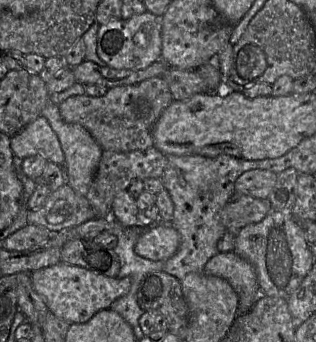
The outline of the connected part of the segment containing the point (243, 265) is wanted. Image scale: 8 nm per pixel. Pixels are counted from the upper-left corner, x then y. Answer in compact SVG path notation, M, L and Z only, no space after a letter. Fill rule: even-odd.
M234 251L219 252L211 257L202 273L229 282L238 295L237 316L247 314L260 295L255 269Z

